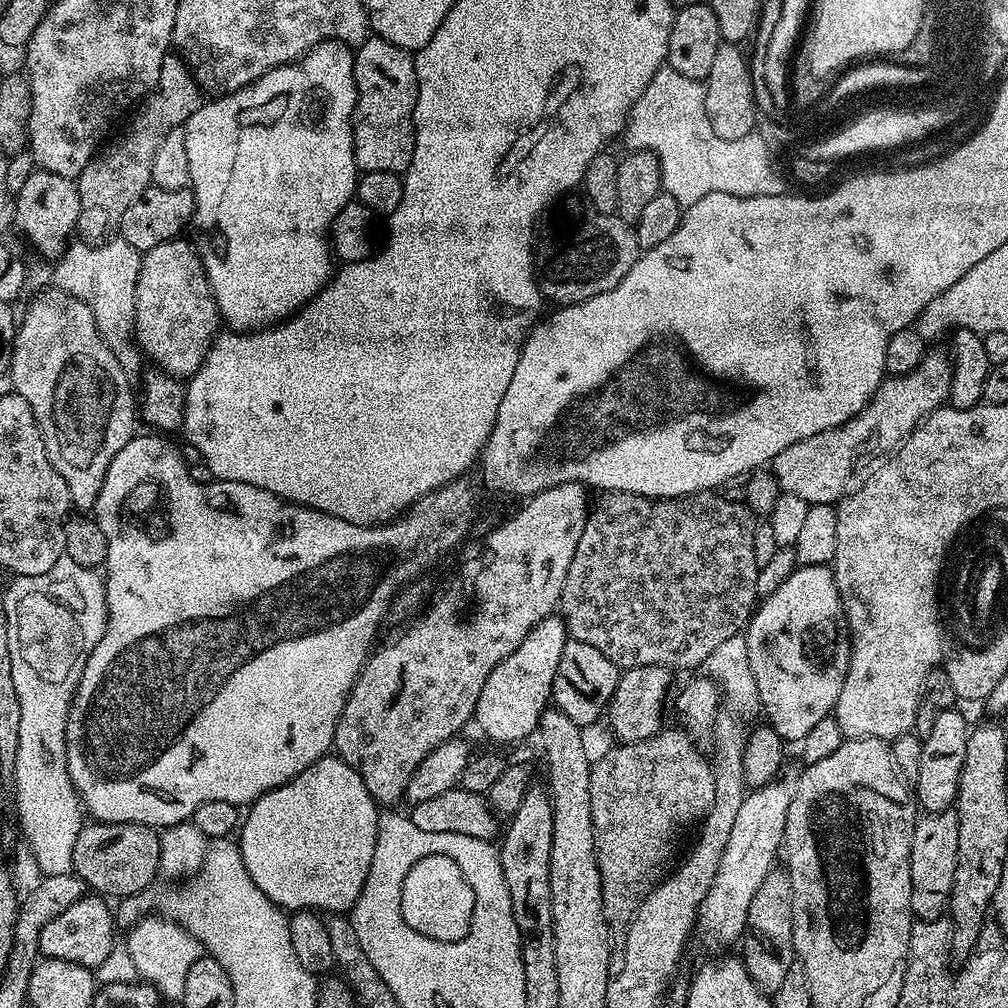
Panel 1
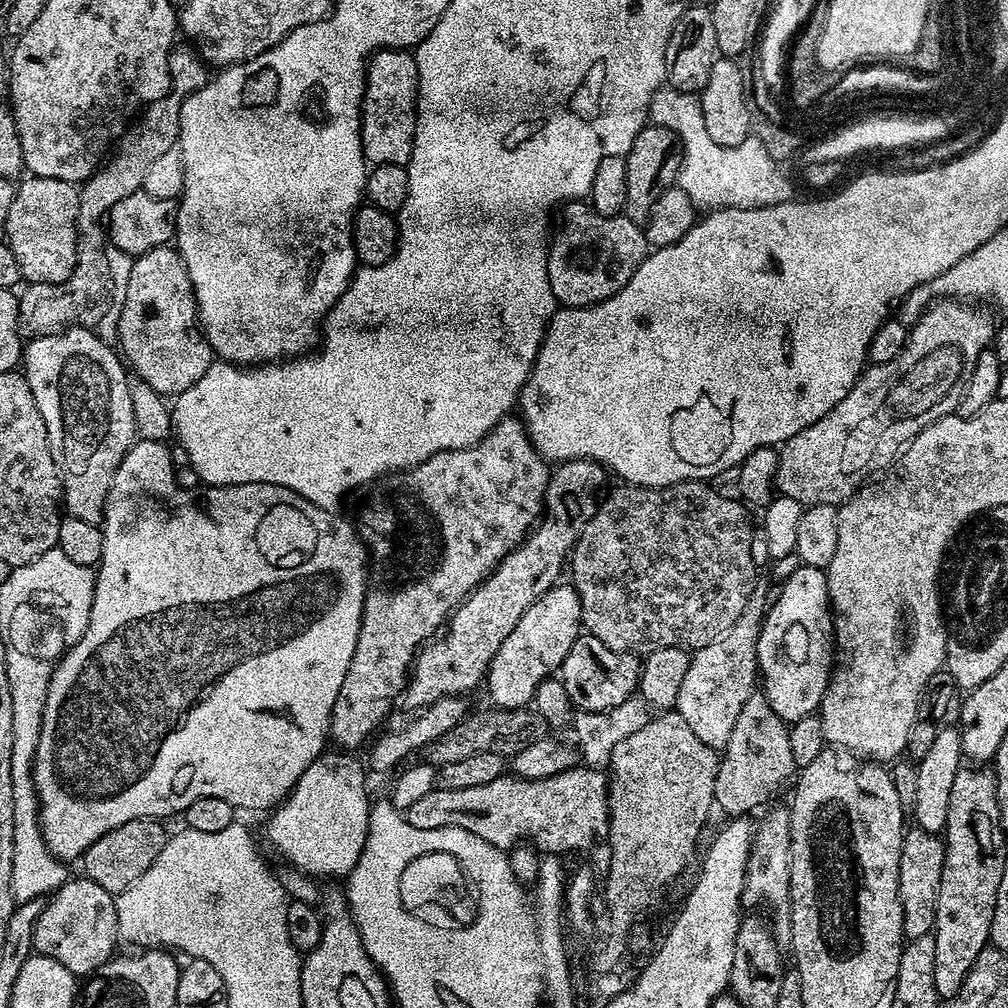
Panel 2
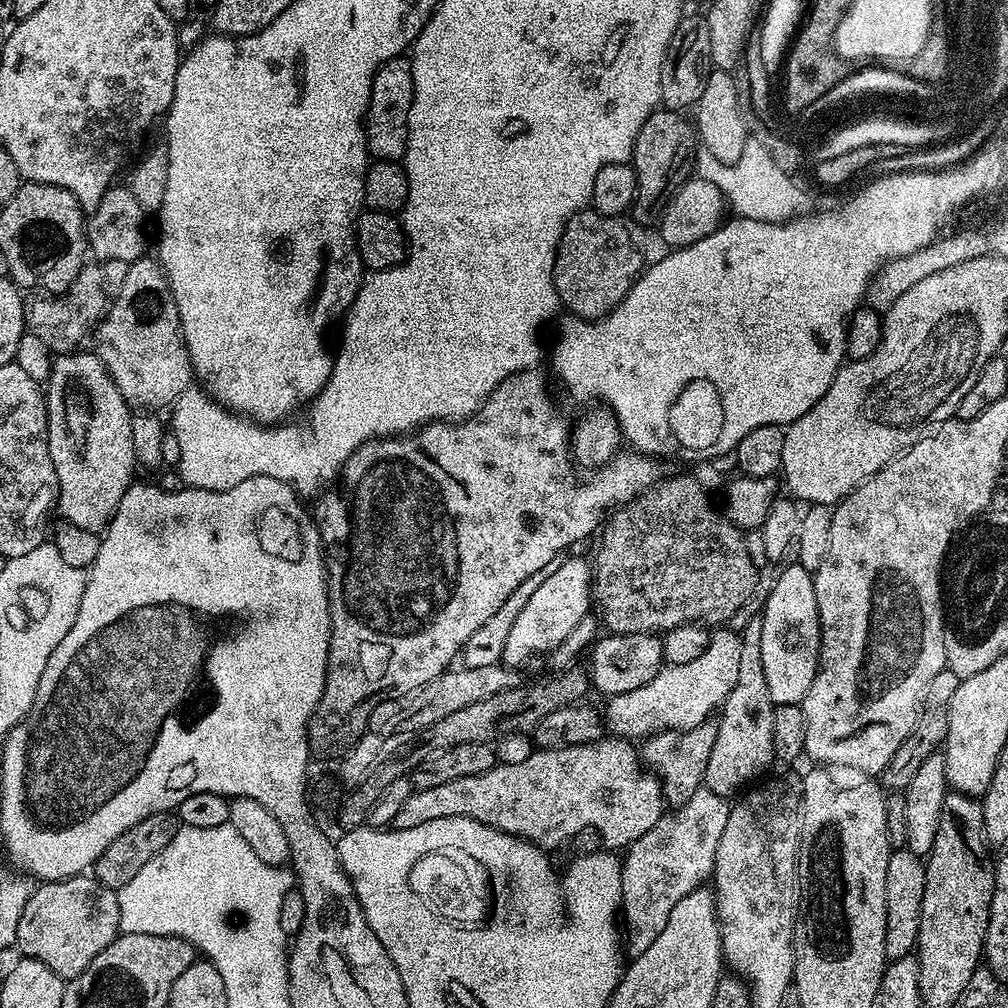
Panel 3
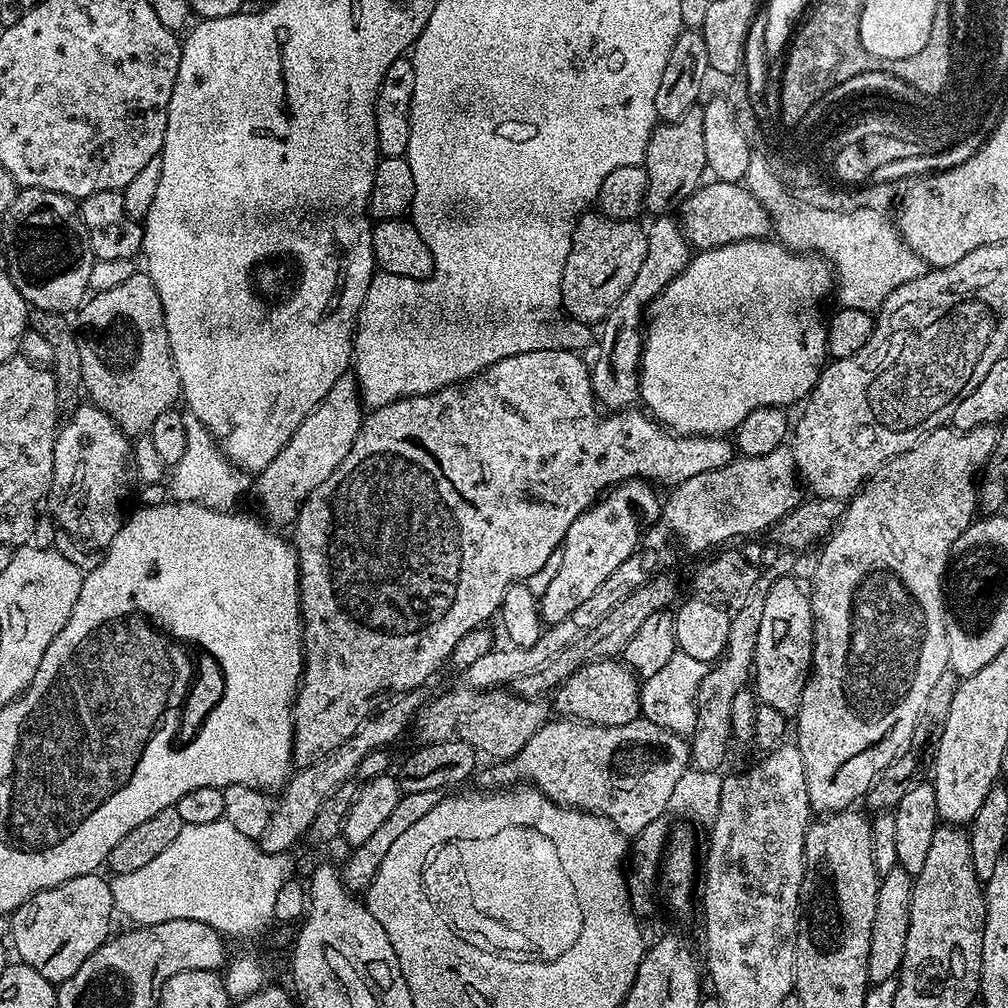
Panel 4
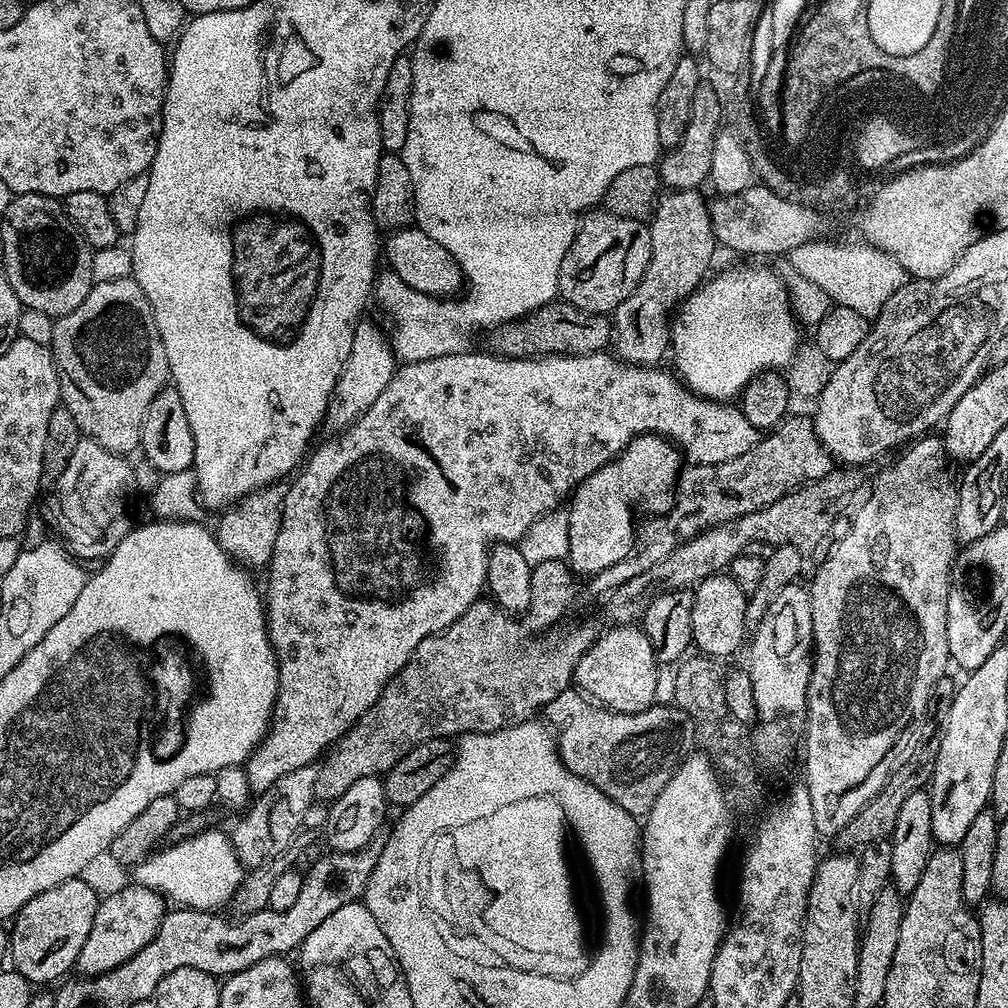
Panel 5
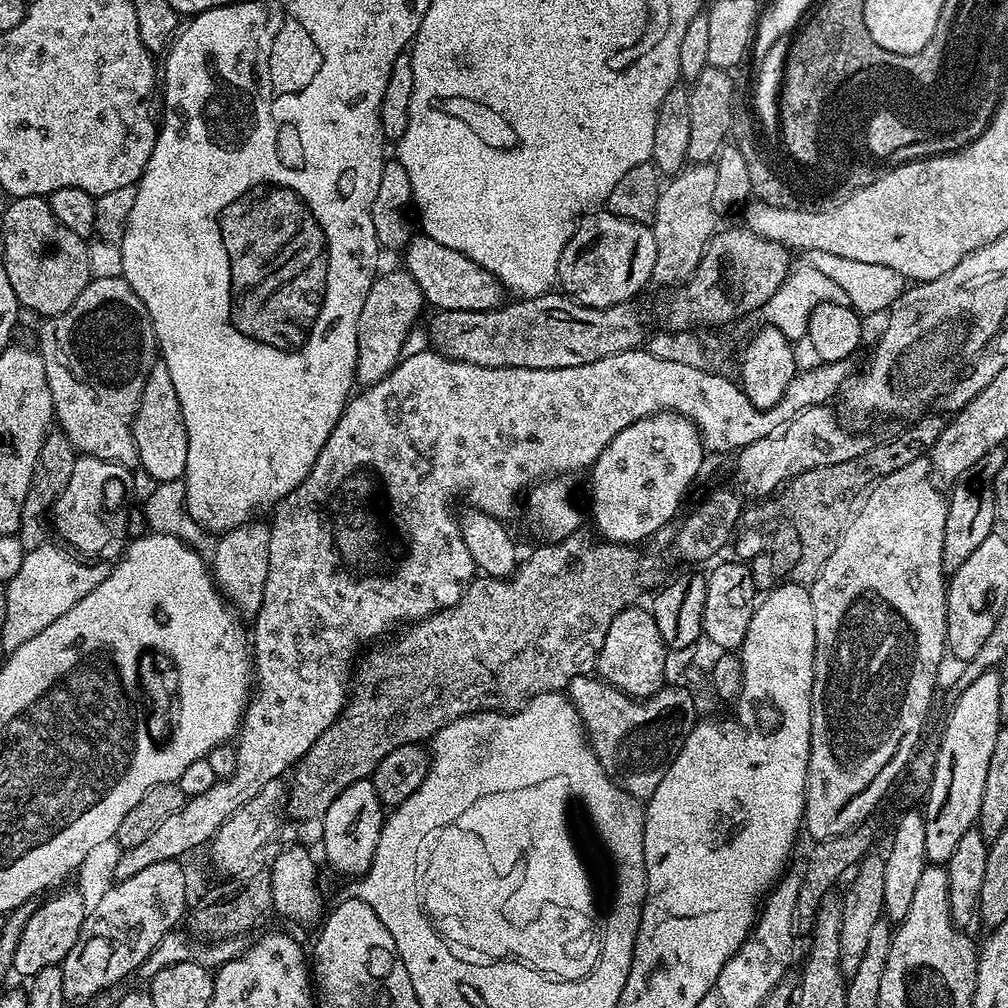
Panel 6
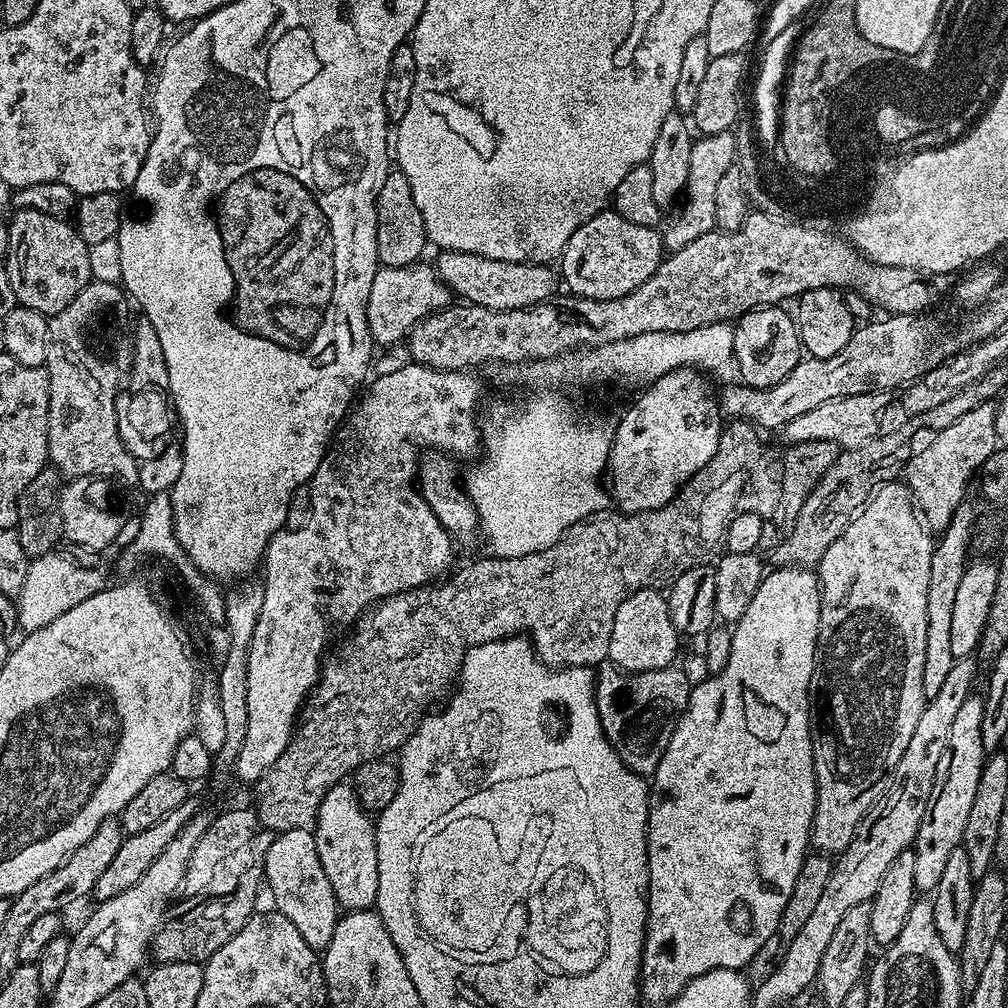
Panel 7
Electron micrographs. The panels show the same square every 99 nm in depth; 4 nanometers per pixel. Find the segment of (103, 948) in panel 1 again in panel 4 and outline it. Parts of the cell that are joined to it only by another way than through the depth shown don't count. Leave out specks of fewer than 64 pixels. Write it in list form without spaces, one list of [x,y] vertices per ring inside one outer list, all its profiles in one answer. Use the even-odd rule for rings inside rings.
[[[100,874],[70,878],[34,894],[11,913],[10,944],[15,955],[20,955],[19,963],[38,970],[42,978],[59,986],[66,978],[74,978],[78,966],[109,940],[112,916],[114,893],[107,879],[103,880]]]

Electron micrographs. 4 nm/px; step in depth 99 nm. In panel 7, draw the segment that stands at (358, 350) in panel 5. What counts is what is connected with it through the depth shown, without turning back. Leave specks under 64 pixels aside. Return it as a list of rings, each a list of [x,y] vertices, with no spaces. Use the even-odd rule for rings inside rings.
[[[417,262],[406,266],[377,267],[374,282],[370,286],[370,298],[366,302],[366,322],[376,346],[401,343],[419,320],[440,312],[453,303],[453,293],[440,280],[431,263]]]

